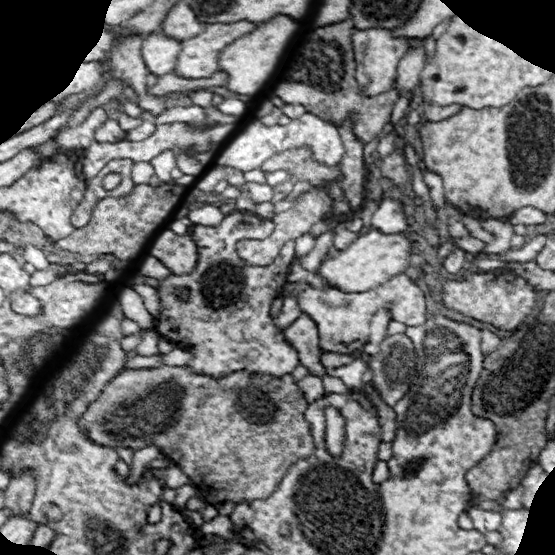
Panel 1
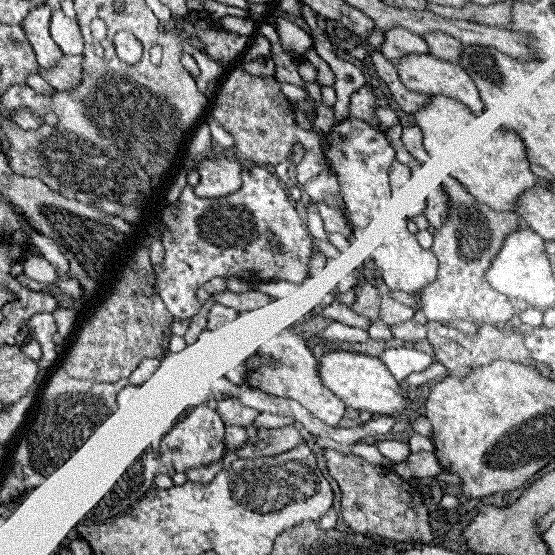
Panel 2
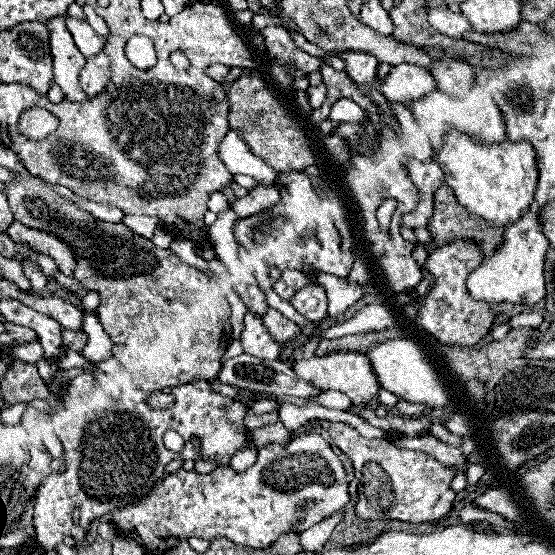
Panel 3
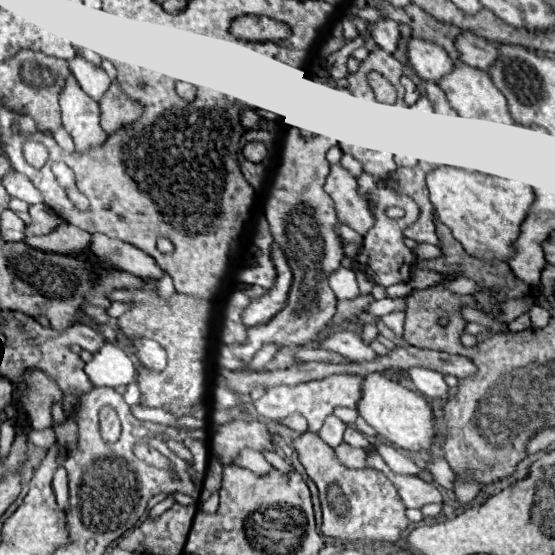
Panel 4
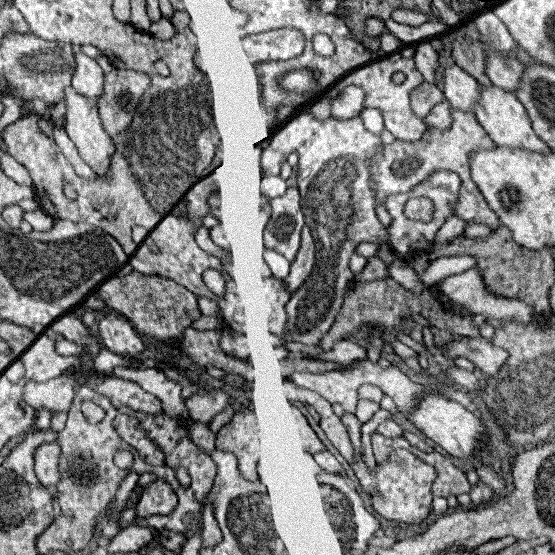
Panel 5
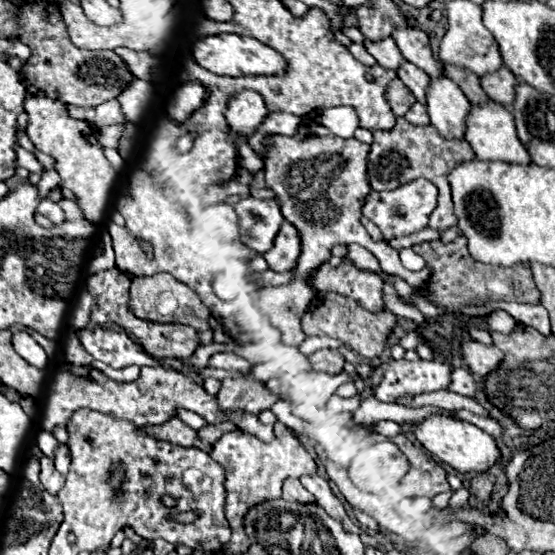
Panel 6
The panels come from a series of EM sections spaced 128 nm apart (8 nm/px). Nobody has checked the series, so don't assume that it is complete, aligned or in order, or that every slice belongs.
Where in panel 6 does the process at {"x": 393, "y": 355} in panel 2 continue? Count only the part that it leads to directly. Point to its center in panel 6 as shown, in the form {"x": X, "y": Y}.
{"x": 462, "y": 383}

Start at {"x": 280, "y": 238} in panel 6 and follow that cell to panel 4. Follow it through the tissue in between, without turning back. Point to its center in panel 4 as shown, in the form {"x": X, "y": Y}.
{"x": 264, "y": 307}

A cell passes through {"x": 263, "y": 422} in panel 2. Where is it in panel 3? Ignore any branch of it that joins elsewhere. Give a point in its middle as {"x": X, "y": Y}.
{"x": 262, "y": 406}

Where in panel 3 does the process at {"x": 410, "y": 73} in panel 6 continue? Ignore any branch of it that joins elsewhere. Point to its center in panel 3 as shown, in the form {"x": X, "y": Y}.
{"x": 363, "y": 67}

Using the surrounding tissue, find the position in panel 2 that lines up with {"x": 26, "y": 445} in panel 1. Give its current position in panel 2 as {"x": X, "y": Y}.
{"x": 14, "y": 173}

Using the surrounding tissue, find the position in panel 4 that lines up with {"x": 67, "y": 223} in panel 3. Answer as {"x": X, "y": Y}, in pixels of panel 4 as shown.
{"x": 72, "y": 246}

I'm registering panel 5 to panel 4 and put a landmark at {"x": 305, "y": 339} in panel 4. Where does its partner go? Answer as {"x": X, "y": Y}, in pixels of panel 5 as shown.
{"x": 327, "y": 324}

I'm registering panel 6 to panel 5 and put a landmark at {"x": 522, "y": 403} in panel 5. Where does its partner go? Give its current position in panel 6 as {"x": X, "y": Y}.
{"x": 505, "y": 397}

